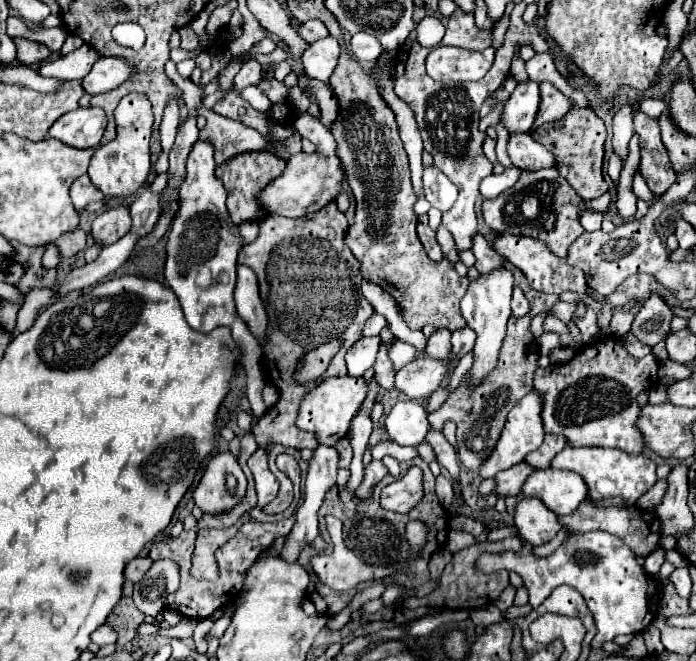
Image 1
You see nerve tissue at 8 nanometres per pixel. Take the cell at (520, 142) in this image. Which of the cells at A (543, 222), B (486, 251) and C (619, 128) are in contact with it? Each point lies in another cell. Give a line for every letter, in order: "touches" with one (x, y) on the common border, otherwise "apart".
A: touches (537, 169)
B: apart
C: apart

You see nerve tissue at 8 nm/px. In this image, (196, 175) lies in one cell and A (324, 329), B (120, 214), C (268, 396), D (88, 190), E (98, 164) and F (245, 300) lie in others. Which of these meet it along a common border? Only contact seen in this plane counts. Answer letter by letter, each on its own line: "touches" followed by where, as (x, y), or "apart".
A: touches (261, 364)
B: apart
C: touches (262, 397)
D: apart
E: apart
F: touches (236, 310)

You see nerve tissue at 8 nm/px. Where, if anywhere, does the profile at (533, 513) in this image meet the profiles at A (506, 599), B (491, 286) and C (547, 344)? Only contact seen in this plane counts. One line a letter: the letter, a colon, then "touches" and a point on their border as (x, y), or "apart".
A: apart
B: apart
C: apart

